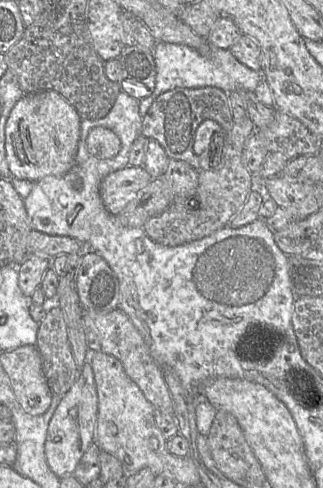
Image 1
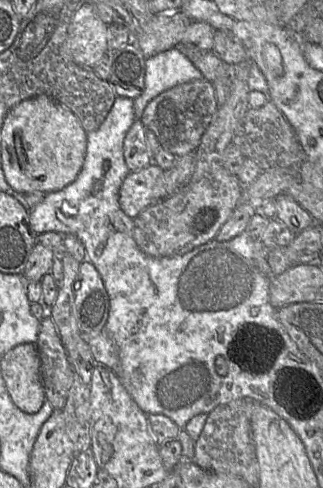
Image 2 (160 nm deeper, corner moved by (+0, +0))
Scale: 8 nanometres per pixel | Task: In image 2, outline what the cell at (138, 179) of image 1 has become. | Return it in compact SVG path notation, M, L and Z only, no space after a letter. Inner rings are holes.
M155 163L129 172L119 190L119 205L127 216L134 218L156 202L154 185L162 173L163 169Z

